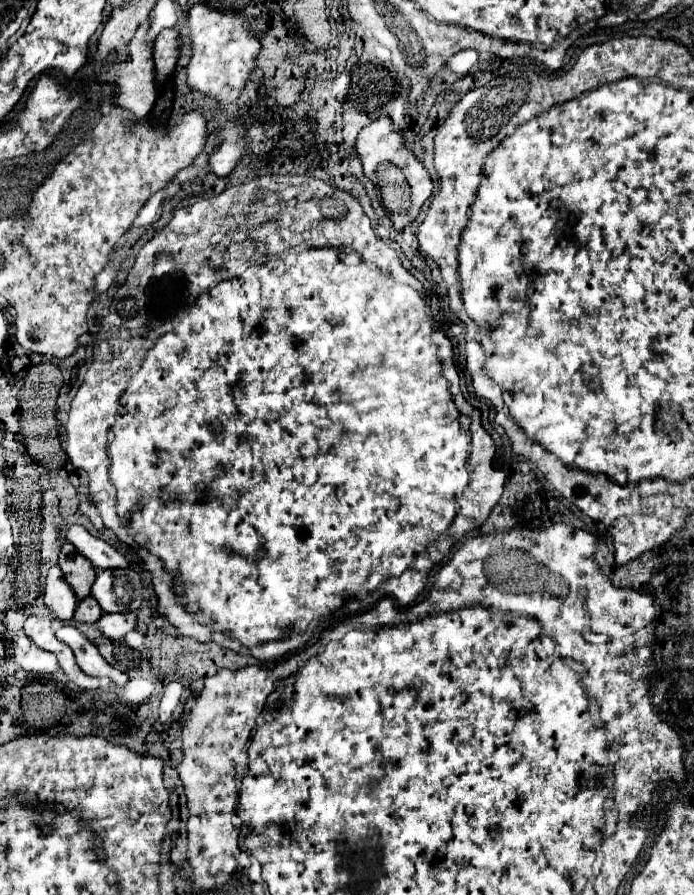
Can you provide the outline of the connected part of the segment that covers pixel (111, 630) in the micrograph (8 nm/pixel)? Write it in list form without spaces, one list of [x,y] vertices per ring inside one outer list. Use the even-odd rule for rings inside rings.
[[[123,613],[123,615],[101,615],[97,621],[99,631],[109,639],[123,639],[133,627],[135,627],[135,613]]]

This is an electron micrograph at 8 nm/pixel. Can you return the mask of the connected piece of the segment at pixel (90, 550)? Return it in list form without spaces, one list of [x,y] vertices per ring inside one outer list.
[[[71,525],[69,527],[67,541],[85,559],[89,559],[93,563],[93,567],[99,569],[99,571],[103,571],[103,569],[119,569],[119,567],[123,569],[123,567],[129,565],[127,559],[121,553],[117,553],[109,543],[105,543],[105,541],[93,537],[93,535],[89,535],[85,531],[85,527],[81,527],[81,525]]]

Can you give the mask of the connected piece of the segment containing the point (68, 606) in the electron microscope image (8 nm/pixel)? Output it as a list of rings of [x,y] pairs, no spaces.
[[[57,565],[49,569],[43,599],[45,599],[45,605],[53,611],[53,617],[57,617],[61,621],[69,621],[73,617],[77,599],[75,599],[75,593],[71,591],[71,587],[67,585],[67,581],[63,579],[63,573],[59,571]]]

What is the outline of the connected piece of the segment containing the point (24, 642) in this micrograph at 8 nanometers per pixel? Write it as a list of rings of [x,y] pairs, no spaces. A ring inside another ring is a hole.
[[[23,631],[13,637],[13,657],[15,663],[33,673],[55,673],[59,669],[55,655],[39,649]]]

